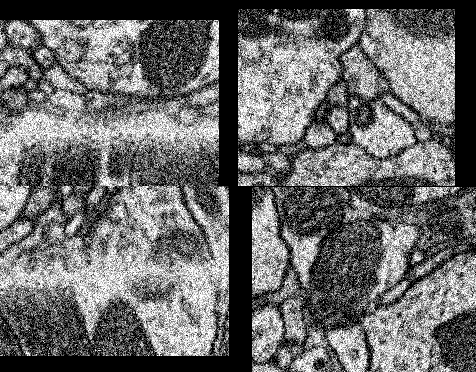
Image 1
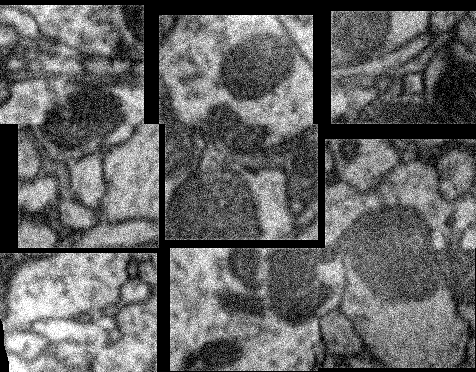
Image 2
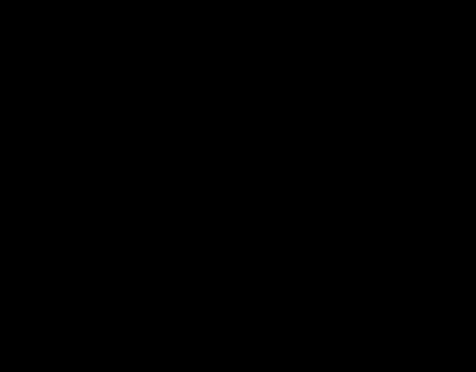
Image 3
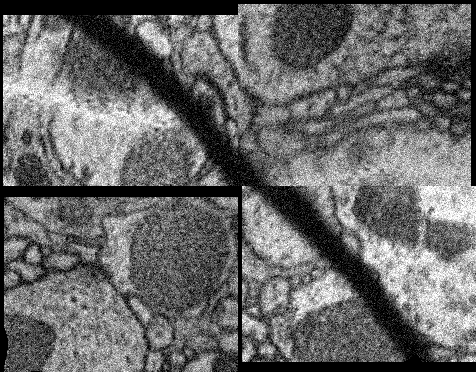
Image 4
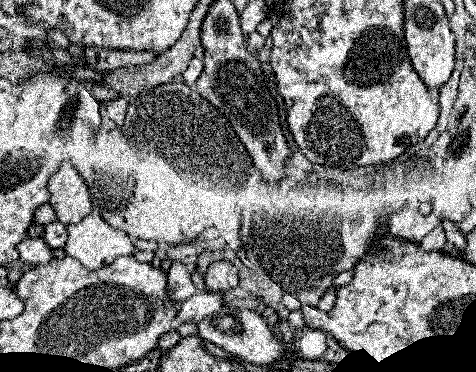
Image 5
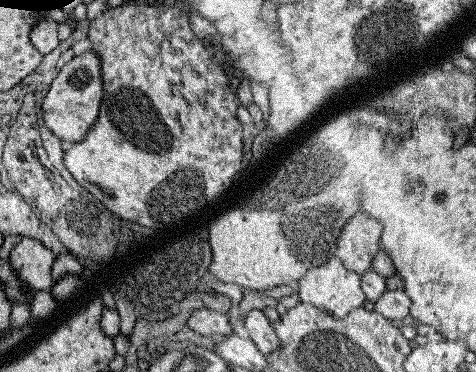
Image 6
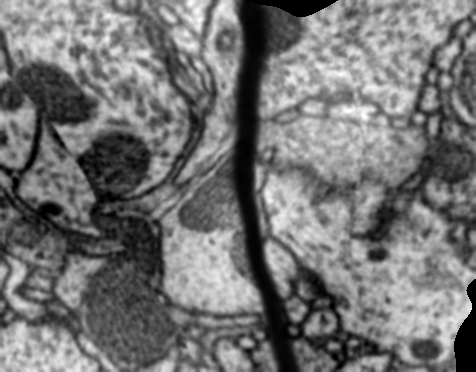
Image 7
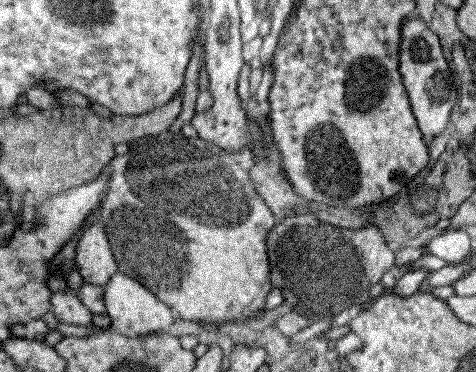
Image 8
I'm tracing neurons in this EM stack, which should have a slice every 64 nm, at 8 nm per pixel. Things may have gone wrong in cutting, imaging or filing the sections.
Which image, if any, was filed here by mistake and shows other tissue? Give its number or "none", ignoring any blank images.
none

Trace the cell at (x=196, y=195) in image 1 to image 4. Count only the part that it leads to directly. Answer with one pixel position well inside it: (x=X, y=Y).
(x=48, y=38)

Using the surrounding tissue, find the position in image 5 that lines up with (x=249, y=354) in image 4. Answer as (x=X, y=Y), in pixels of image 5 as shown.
(x=201, y=330)

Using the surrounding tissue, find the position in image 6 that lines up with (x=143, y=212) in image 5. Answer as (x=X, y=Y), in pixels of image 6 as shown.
(x=282, y=254)

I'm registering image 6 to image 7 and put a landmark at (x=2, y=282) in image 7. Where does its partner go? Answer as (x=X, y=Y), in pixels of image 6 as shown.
(x=48, y=272)

